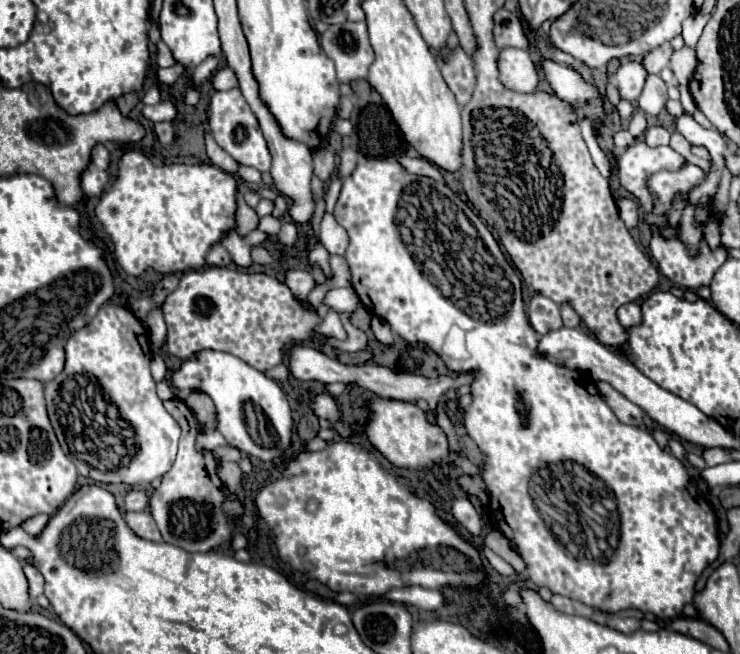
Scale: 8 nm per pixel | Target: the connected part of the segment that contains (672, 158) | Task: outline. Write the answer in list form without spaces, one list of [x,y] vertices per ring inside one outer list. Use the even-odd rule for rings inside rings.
[[[644,141],[634,143],[622,155],[622,161],[618,163],[618,179],[622,179],[622,187],[640,201],[646,211],[648,223],[660,223],[662,219],[652,215],[652,197],[646,189],[646,177],[660,169],[678,169],[682,163],[684,157],[678,155],[672,147],[652,149]]]

